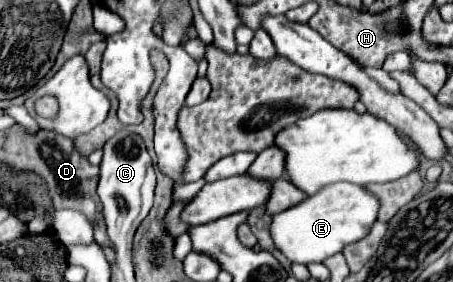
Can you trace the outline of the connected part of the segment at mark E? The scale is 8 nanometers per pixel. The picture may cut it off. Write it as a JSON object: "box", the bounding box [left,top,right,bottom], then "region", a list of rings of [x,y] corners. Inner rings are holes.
{"box":[269,182,377,264],"region":[[[337,182],[323,186],[317,194],[307,196],[303,202],[283,212],[277,212],[271,218],[269,234],[273,238],[275,248],[289,260],[299,264],[323,262],[325,258],[341,252],[343,246],[367,236],[369,228],[377,218],[377,210],[377,198],[365,192],[365,188],[349,182]]]}

